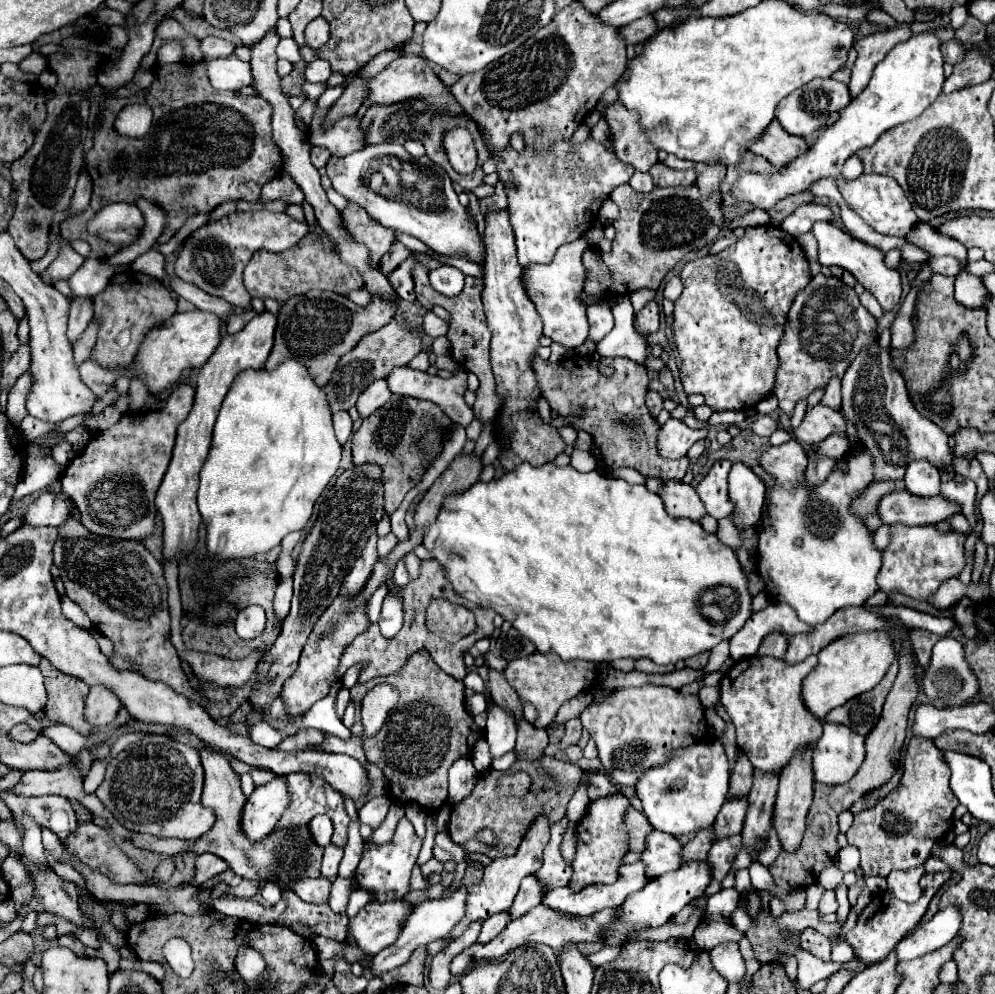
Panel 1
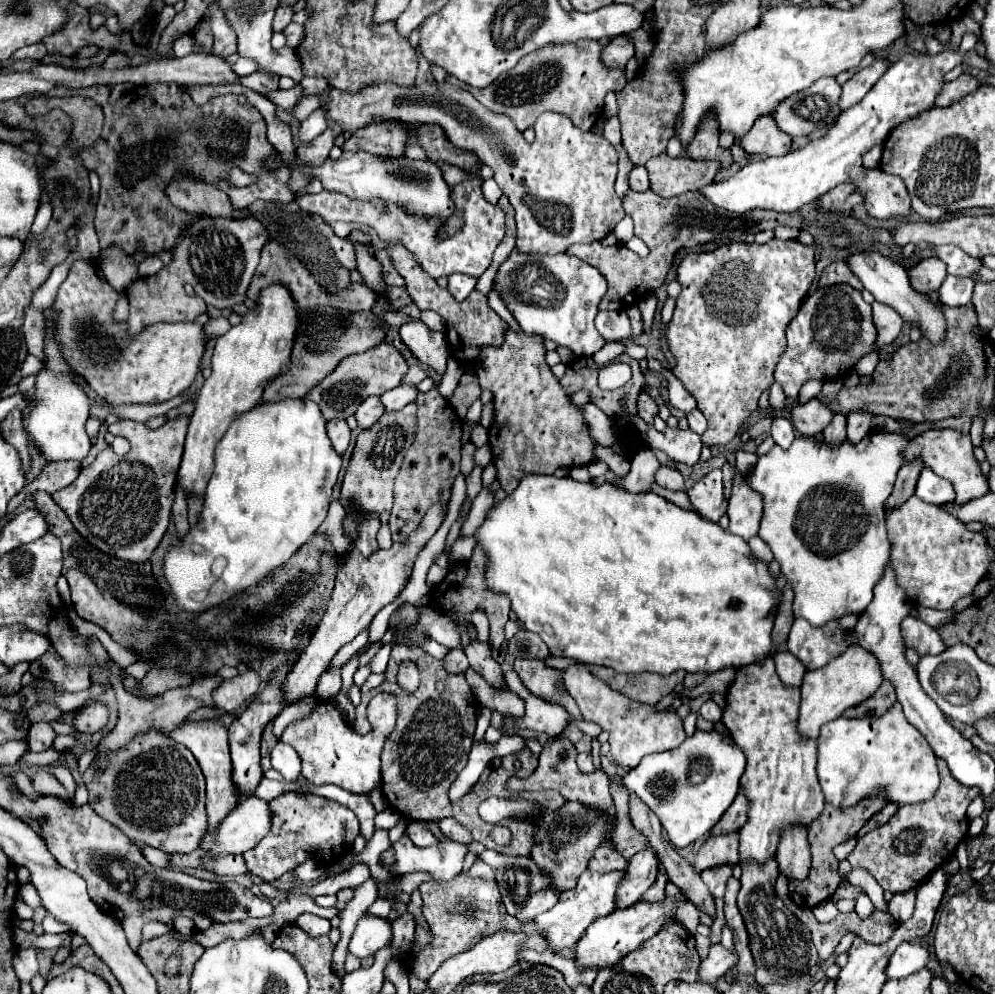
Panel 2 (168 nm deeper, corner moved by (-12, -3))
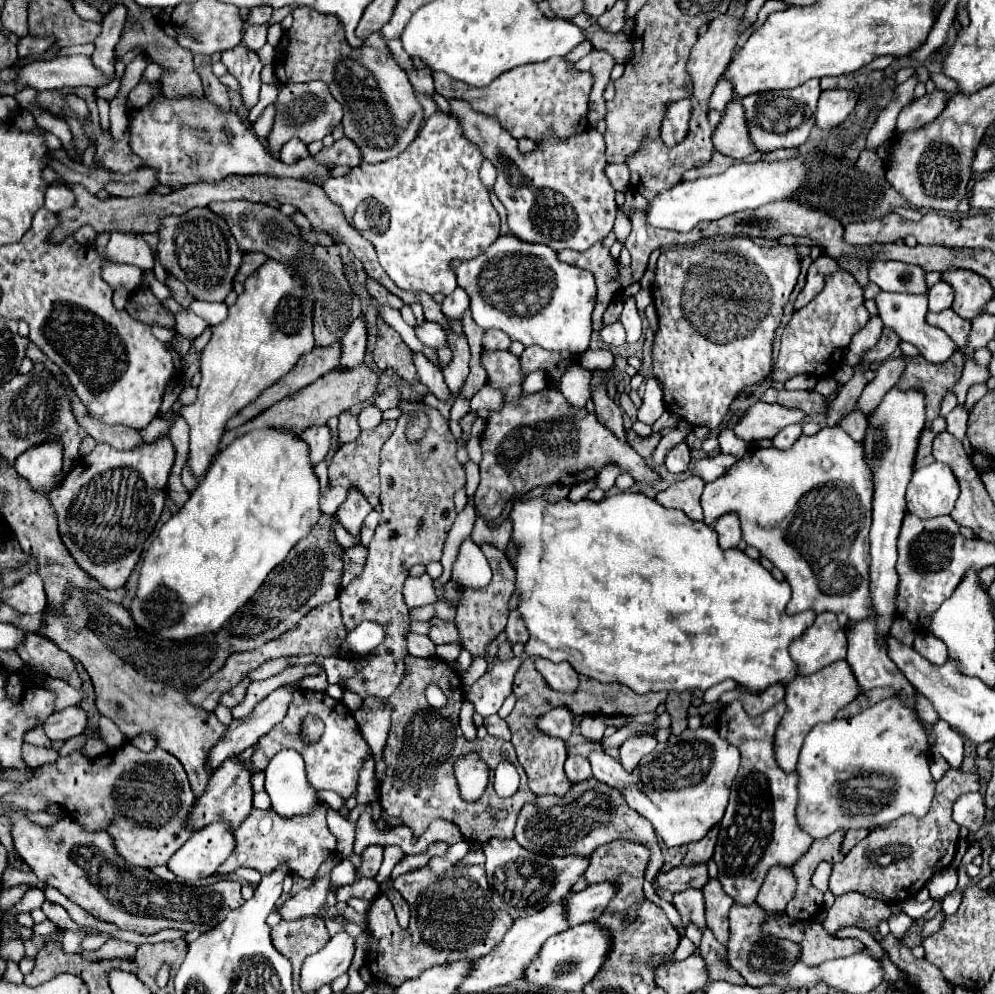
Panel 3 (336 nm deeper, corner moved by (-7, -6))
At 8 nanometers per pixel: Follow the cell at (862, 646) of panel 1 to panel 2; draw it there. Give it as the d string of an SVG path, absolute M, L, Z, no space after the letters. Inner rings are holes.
M850 645L848 651L844 651L844 655L836 657L826 667L808 671L800 685L800 693L802 693L800 717L798 717L800 737L816 739L816 735L824 723L838 719L848 707L856 707L858 703L862 703L864 699L874 695L874 691L880 683L882 683L880 665L860 645Z

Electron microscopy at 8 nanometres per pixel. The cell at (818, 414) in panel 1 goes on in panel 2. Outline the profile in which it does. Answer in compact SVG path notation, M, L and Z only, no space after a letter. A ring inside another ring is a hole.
M810 399L806 403L792 403L790 409L786 407L786 411L790 413L790 419L794 421L794 427L800 435L804 437L814 437L820 431L824 431L824 427L828 425L828 421L832 421L832 413L824 407L824 403L820 403L818 399Z

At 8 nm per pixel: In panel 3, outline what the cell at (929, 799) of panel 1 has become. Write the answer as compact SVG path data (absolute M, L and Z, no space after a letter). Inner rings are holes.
M947 770L937 782L931 810L923 818L907 814L887 826L871 830L867 838L851 848L843 862L833 866L833 874L829 878L829 888L833 890L833 894L841 896L843 892L861 892L883 902L905 902L909 898L915 898L927 884L927 878L931 878L931 874L951 866L959 840L959 824L953 822L951 808L961 794L977 790L977 774Z

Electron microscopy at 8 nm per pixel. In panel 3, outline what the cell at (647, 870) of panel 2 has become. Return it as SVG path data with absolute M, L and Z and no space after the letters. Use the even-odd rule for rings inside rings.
M599 882L595 886L587 886L583 892L571 894L567 898L567 912L569 912L569 922L571 926L583 924L583 922L593 922L603 914L607 908L607 902L615 896L615 882Z

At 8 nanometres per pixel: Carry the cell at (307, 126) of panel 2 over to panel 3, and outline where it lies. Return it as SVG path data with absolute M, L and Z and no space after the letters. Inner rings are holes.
M291 138L283 148L281 148L281 154L279 158L283 162L297 162L297 160L303 160L309 156L309 150L307 150L307 144L299 142L299 138Z

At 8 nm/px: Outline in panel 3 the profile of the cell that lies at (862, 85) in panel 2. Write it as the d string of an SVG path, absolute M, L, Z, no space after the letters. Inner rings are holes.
M825 90L821 92L815 122L821 130L833 130L841 122L847 120L847 116L853 112L855 104L859 100L859 94L847 92L847 90Z

